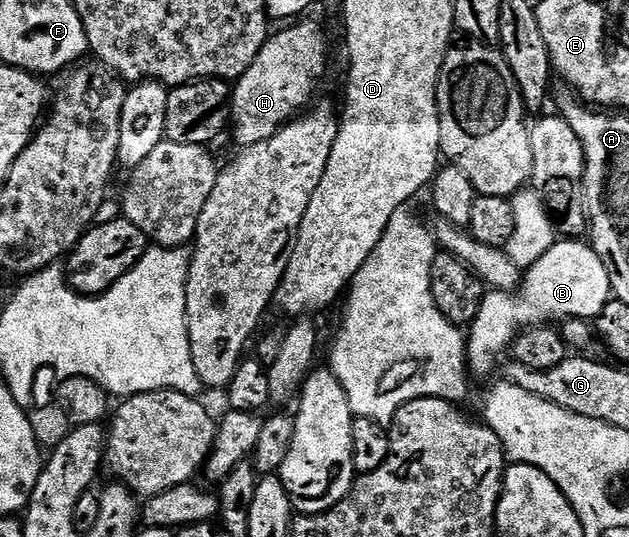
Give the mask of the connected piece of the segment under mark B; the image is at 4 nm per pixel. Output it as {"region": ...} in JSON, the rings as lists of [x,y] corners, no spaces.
{"region":[[[558,241],[550,248],[549,251],[544,251],[542,257],[533,265],[533,267],[527,268],[523,272],[523,282],[518,288],[518,293],[511,291],[495,291],[489,290],[485,294],[482,301],[482,309],[478,309],[478,317],[473,323],[470,324],[470,330],[466,335],[466,354],[468,357],[468,365],[473,376],[476,375],[488,375],[496,367],[496,362],[500,359],[500,354],[507,352],[512,346],[512,342],[515,341],[516,336],[521,334],[525,329],[535,328],[537,325],[548,325],[551,319],[560,319],[559,321],[567,321],[569,319],[587,319],[589,321],[595,321],[602,313],[602,309],[613,298],[612,286],[610,285],[610,277],[608,276],[608,266],[603,263],[598,257],[598,253],[587,242],[584,241]]]}

